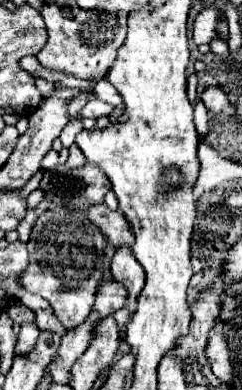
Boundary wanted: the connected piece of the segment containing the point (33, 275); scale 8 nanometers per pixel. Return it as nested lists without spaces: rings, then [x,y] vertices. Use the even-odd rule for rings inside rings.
[[[51,207],[35,221],[27,249],[29,265],[19,273],[17,283],[29,293],[39,293],[45,297],[65,329],[83,323],[83,319],[87,319],[93,311],[95,293],[105,273],[103,257],[107,241],[103,233],[87,219],[85,211]]]

